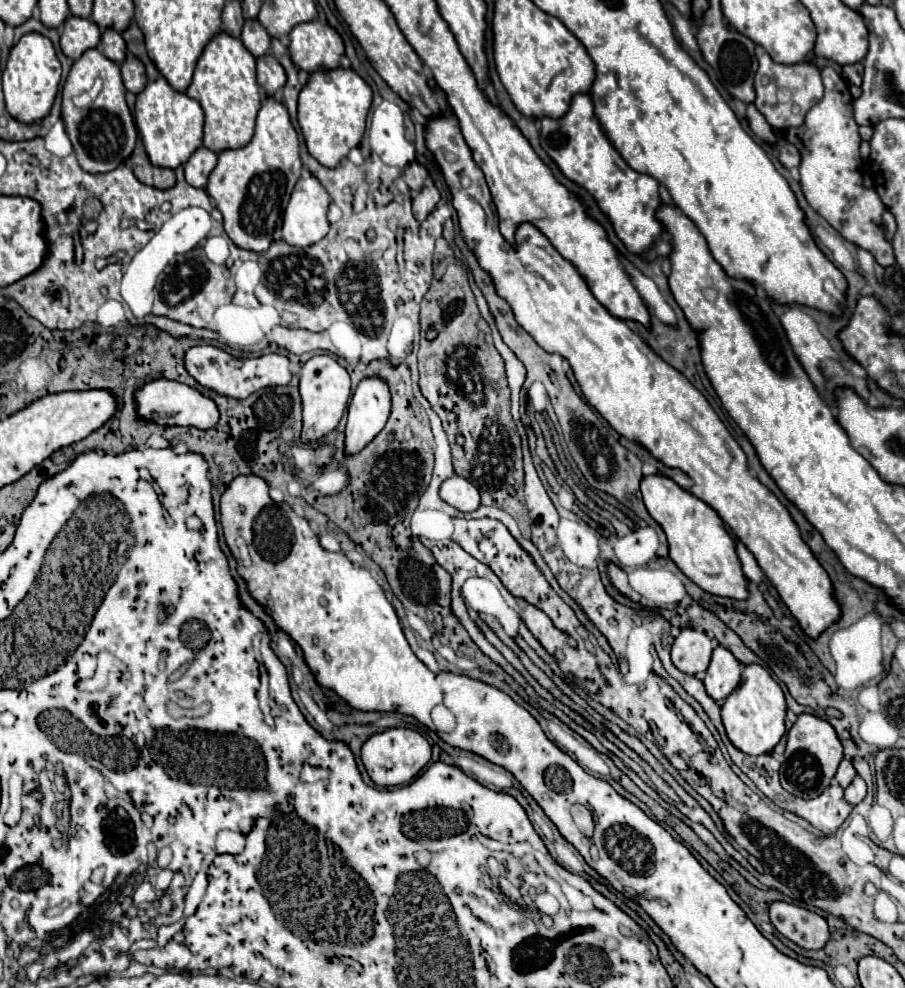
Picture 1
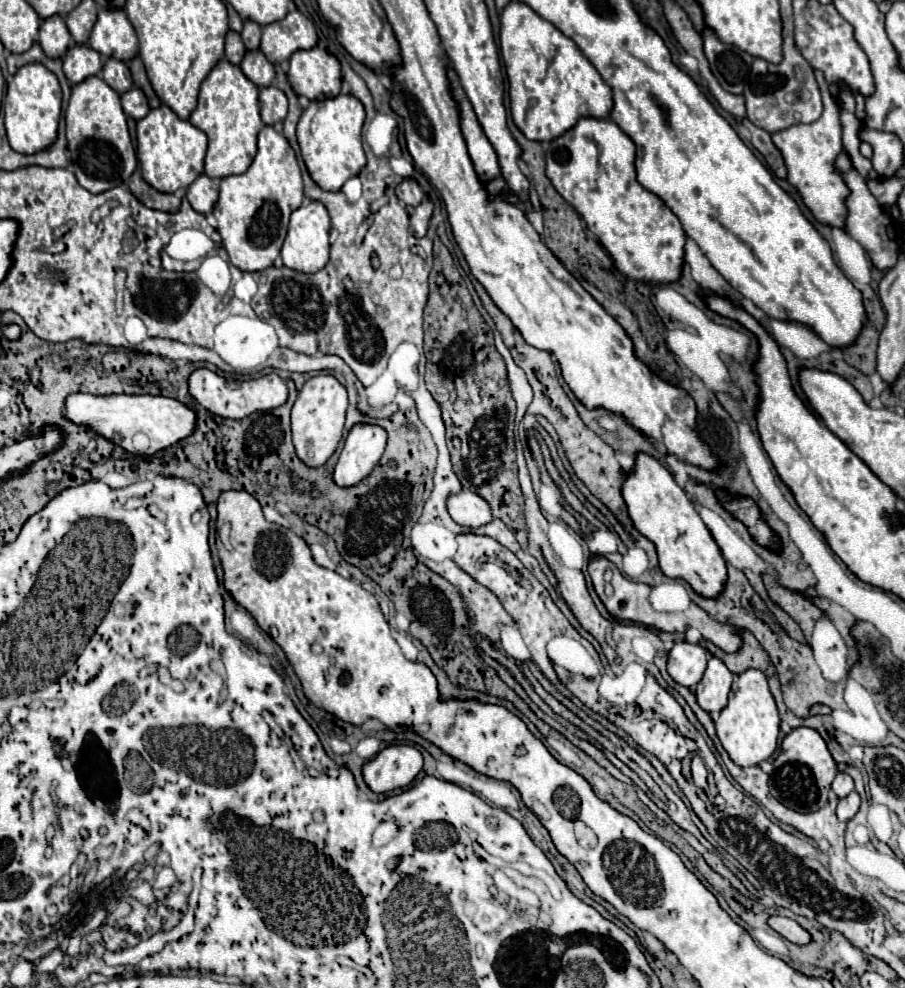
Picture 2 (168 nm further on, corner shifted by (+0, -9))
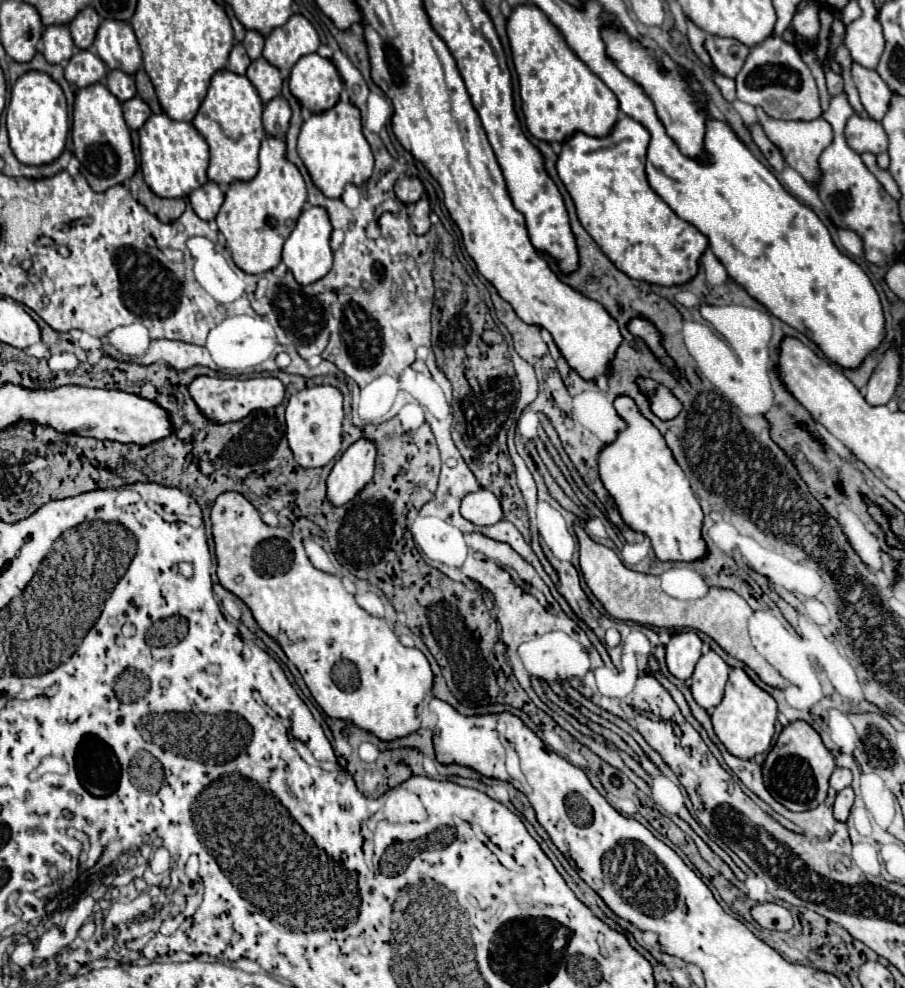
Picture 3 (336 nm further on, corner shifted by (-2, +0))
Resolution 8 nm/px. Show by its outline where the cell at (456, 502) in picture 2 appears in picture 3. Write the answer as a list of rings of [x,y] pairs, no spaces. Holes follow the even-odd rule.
[[[480,489],[462,499],[462,517],[474,525],[494,525],[502,519],[502,507],[494,493]]]

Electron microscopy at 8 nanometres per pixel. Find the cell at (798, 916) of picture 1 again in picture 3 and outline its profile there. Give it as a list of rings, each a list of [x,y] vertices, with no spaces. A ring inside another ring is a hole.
[[[764,903],[764,905],[754,905],[750,909],[754,921],[764,927],[764,929],[776,929],[776,931],[788,931],[792,929],[792,915],[786,907],[776,905],[776,903]]]

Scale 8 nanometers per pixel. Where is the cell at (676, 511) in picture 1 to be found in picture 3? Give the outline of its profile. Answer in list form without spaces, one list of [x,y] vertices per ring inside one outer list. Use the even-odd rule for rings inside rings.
[[[616,397],[614,409],[626,423],[616,439],[598,453],[598,473],[606,491],[612,495],[622,521],[652,541],[652,549],[660,561],[696,561],[706,555],[706,543],[700,535],[702,509],[694,497],[688,477],[680,469],[674,453],[666,445],[662,433],[642,417],[632,397]]]

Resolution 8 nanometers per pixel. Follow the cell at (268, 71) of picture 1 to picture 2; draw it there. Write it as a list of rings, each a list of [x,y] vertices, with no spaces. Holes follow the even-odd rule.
[[[264,86],[260,88],[260,116],[264,124],[278,124],[284,120],[288,112],[288,100],[286,94],[276,86]]]

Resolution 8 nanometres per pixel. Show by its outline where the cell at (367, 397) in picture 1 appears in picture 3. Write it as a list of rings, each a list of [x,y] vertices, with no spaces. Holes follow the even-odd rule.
[[[360,439],[350,445],[344,455],[334,463],[326,481],[326,499],[330,505],[346,505],[352,501],[372,479],[376,461],[376,445]]]

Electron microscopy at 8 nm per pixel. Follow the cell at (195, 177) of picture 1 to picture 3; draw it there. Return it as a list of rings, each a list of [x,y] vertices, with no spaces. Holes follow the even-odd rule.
[[[212,181],[190,193],[190,205],[202,221],[216,219],[222,203],[224,203],[224,191],[220,189],[220,185]]]

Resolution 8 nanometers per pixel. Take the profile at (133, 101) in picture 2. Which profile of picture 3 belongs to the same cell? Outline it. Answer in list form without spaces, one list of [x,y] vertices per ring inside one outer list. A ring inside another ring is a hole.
[[[134,97],[134,99],[126,101],[126,103],[122,103],[122,109],[124,109],[126,125],[128,125],[130,129],[136,129],[136,131],[138,131],[138,129],[148,121],[148,117],[152,115],[150,107],[148,107],[140,97]]]

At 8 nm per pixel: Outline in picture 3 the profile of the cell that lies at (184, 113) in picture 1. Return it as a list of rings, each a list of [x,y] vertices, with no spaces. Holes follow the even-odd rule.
[[[166,113],[152,115],[144,123],[144,127],[140,129],[140,169],[142,169],[146,185],[152,189],[154,195],[166,197],[166,199],[188,197],[194,189],[208,183],[208,175],[206,175],[206,169],[208,169],[208,145],[204,141],[204,137],[194,129],[192,123],[174,121]]]

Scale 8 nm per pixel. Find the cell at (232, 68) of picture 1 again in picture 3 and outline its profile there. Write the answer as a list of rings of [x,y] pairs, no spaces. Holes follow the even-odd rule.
[[[218,71],[210,81],[208,95],[192,125],[210,147],[208,179],[212,183],[228,189],[228,185],[236,181],[250,181],[258,173],[258,151],[266,131],[262,127],[262,101],[246,77],[230,71]]]

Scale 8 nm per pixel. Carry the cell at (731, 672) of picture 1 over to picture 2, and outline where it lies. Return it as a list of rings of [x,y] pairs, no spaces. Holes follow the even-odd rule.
[[[710,658],[704,678],[696,686],[698,704],[716,720],[720,710],[728,704],[728,694],[732,686],[732,672],[720,658]]]

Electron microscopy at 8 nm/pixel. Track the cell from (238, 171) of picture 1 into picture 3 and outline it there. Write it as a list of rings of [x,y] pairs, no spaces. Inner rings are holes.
[[[266,137],[260,147],[260,171],[248,183],[232,183],[216,225],[224,235],[232,261],[246,273],[258,275],[278,267],[284,241],[294,231],[296,219],[306,205],[306,185],[294,163],[286,159],[286,143]]]

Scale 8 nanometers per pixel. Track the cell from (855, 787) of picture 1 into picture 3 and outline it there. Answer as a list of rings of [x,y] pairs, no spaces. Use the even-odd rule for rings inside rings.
[[[852,787],[842,789],[836,795],[836,801],[834,801],[834,817],[838,821],[846,821],[848,819],[848,813],[852,809],[852,803],[854,803],[854,791],[852,791]]]

